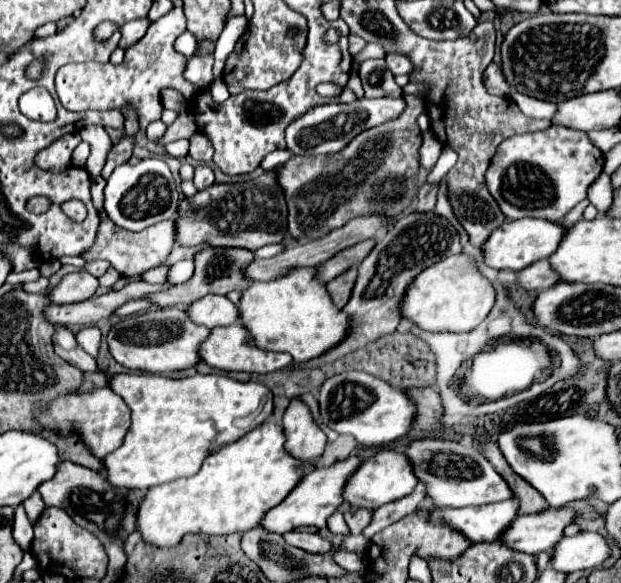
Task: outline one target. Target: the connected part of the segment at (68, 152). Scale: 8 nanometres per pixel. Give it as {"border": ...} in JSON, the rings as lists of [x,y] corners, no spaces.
{"border":[[[68,133],[60,139],[56,139],[48,149],[42,149],[34,163],[44,169],[44,171],[52,171],[52,173],[60,173],[64,169],[70,167],[70,159],[72,159],[72,151],[74,147],[80,143],[80,135],[78,133]]]}

